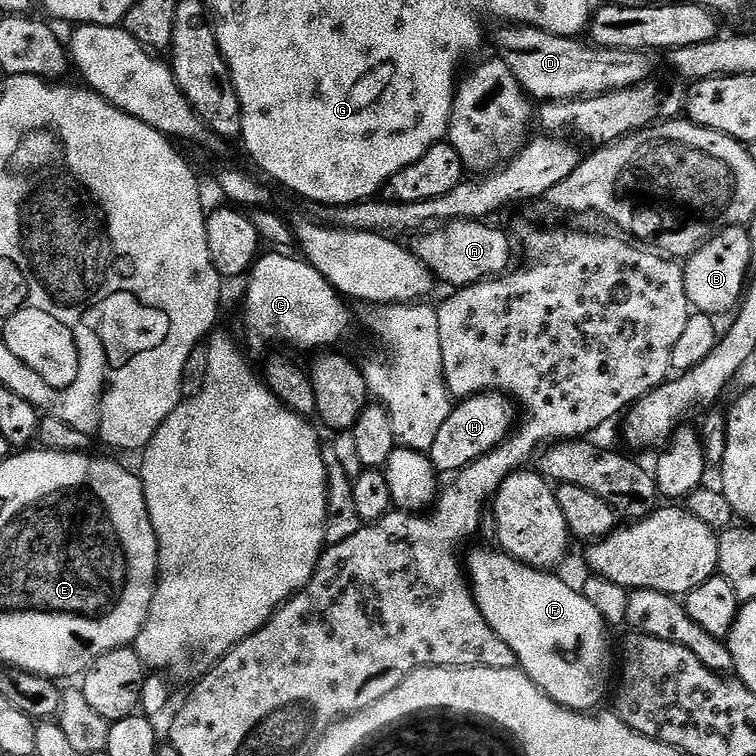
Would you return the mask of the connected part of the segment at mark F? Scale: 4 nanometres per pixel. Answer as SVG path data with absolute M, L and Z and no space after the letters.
M492 546L477 547L466 556L472 596L494 634L514 650L520 671L563 708L585 714L599 709L604 695L610 692L608 671L614 668L613 657L608 657L602 614L587 601L583 591L575 592L551 571L531 568Z

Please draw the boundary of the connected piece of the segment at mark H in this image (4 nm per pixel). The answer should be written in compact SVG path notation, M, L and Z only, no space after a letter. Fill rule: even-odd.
M479 392L477 396L463 397L438 430L434 446L430 446L426 455L437 473L455 474L496 449L506 437L512 435L517 423L517 405L511 396L505 396L503 392Z

